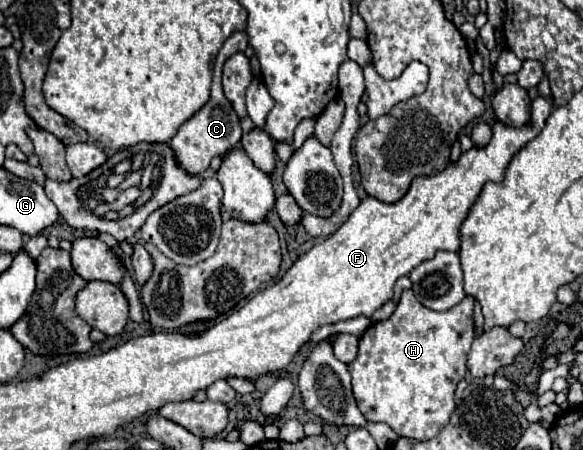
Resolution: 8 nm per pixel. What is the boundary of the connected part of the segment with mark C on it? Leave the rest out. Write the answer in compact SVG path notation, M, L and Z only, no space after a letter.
M234 32L226 42L224 46L220 48L218 52L218 58L216 58L216 64L214 64L214 80L212 80L212 88L210 88L210 100L202 106L202 110L198 110L188 122L184 122L180 126L180 130L176 132L176 136L172 138L170 146L176 154L176 160L178 164L190 172L190 174L200 174L204 172L208 166L210 166L210 160L214 156L224 156L228 154L230 150L234 150L242 138L242 128L240 128L240 120L232 108L232 104L226 100L224 92L222 92L222 84L220 84L220 76L222 76L222 64L228 56L236 54L236 52L242 52L246 50L248 46L248 36L244 32Z

